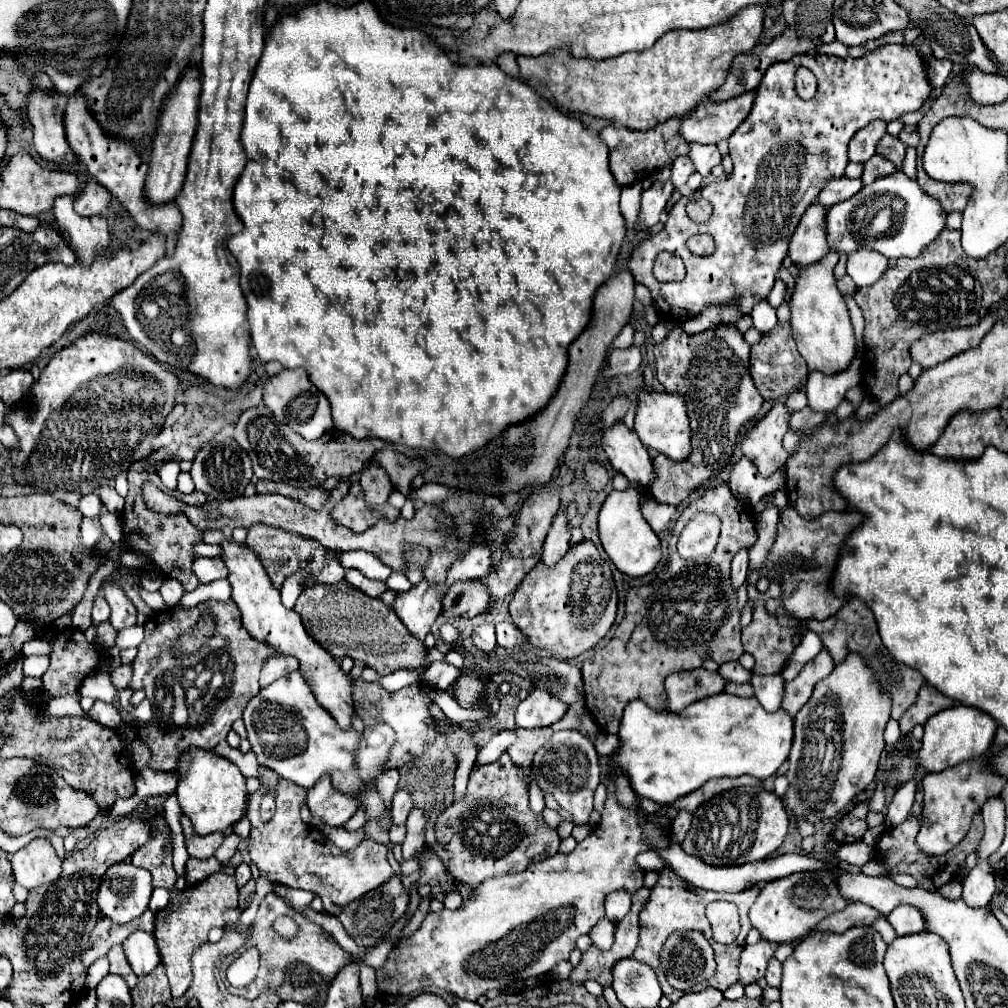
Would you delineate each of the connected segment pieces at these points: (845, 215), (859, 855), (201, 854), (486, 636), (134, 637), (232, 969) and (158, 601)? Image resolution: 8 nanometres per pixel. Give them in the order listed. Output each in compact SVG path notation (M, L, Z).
M896 171L888 177L876 179L872 185L866 185L856 197L832 205L826 213L826 225L828 225L828 245L832 251L844 251L850 255L856 251L860 245L872 247L874 251L886 255L886 257L918 257L928 243L932 243L944 229L946 229L946 211L944 207L930 197L928 193L922 191L922 187L916 183L916 179L910 179L902 171Z
M854 841L848 845L840 845L840 849L836 851L836 857L854 867L862 867L864 863L870 861L870 853L872 853L870 845L866 845L864 841Z
M180 815L180 823L182 823L182 829L184 829L184 839L186 839L186 849L188 849L188 855L190 857L196 857L196 859L208 859L214 855L214 851L220 847L224 835L222 833L212 833L212 835L198 835L194 829L192 829L192 823L188 821L186 815Z
M482 623L472 631L472 641L478 649L492 653L496 647L496 639L494 639L494 625L492 623Z
M134 625L134 627L126 627L122 631L118 631L118 639L116 639L116 647L118 649L126 649L126 647L138 647L142 641L144 633L142 633L142 625Z
M246 949L240 957L236 957L232 961L232 965L228 967L228 981L232 987L248 987L256 973L258 973L258 951L256 949Z
M140 589L138 591L140 593L140 597L142 597L142 601L150 607L150 609L160 609L160 611L164 611L166 607L164 607L164 603L162 603L162 597L158 595L158 593L144 593L144 589Z

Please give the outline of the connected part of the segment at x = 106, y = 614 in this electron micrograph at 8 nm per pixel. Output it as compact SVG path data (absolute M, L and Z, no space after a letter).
M98 593L96 601L94 601L94 609L92 609L92 625L100 625L104 621L110 619L110 607L104 601L104 597Z

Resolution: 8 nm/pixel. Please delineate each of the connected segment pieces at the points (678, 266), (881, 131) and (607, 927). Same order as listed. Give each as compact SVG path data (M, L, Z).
M660 253L654 265L658 281L680 281L684 277L684 263L674 253Z
M872 121L870 125L866 125L864 129L860 129L852 141L850 141L850 149L848 149L848 159L856 161L856 163L864 163L868 161L874 151L876 151L876 143L886 135L886 121Z
M602 917L590 931L590 939L600 949L610 949L614 943L614 923L606 917Z

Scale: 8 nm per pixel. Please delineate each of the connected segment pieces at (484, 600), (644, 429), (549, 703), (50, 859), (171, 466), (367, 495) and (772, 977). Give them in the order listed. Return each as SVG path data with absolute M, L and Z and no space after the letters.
M456 581L444 595L442 613L446 617L476 617L490 607L488 587L482 581Z
M642 391L638 397L638 411L636 411L636 423L634 431L638 433L644 447L654 449L672 461L686 461L692 453L692 429L686 413L684 399L680 395L668 395L668 393L648 393Z
M534 689L518 707L516 707L516 727L534 729L548 727L564 717L568 705L554 697L546 689Z
M38 837L12 855L12 869L18 885L34 889L38 885L56 881L62 873L62 861L58 859L50 841Z
M166 461L166 463L162 463L162 467L160 467L160 471L158 471L162 483L164 483L168 489L176 489L178 473L180 473L178 461Z
M370 463L362 471L360 485L362 485L364 501L366 501L368 507L382 507L386 503L390 491L394 489L394 485L390 483L386 471L378 463Z
M770 959L768 969L766 969L766 983L770 987L778 987L780 985L780 975L782 975L782 963L778 959Z

